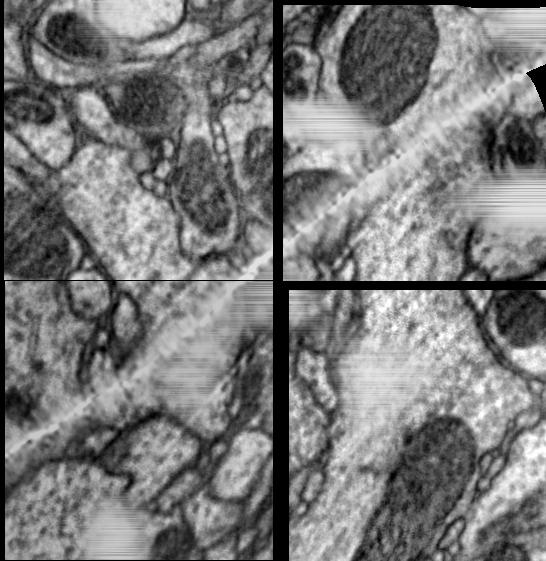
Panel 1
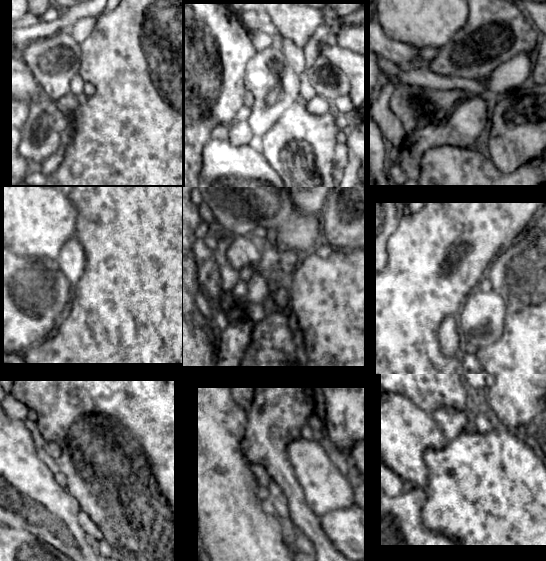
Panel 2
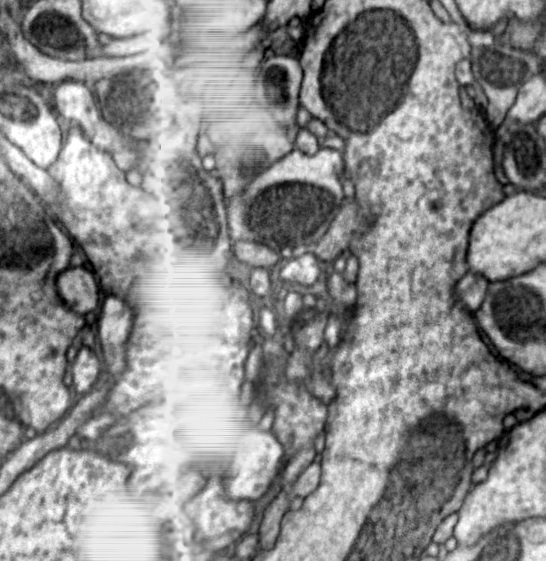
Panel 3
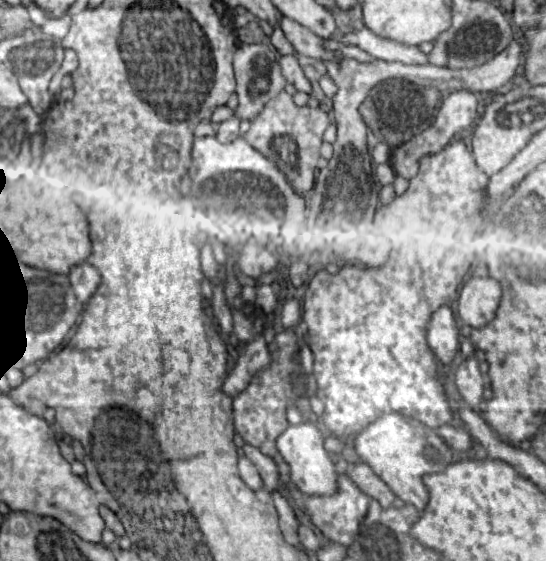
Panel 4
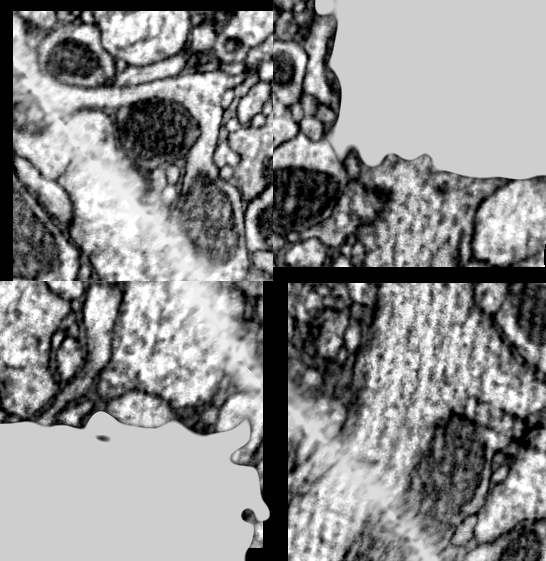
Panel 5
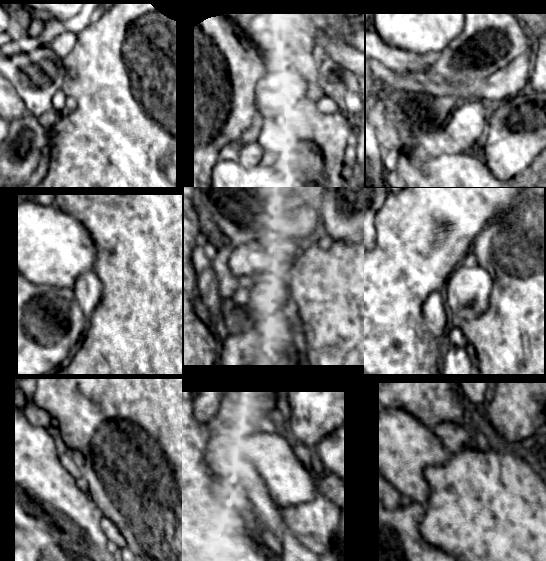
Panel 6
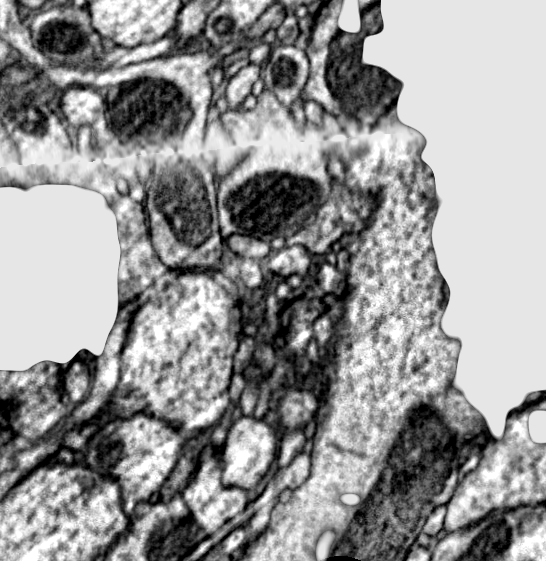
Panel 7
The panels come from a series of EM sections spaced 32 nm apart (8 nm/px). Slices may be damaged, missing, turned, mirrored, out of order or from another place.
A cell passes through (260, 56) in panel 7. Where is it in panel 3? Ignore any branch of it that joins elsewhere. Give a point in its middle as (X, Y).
(251, 61)

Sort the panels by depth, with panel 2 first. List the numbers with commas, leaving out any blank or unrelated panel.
2, 6, 1, 4, 3, 5, 7

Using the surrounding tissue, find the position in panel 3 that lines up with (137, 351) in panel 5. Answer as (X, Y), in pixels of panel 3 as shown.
(158, 362)

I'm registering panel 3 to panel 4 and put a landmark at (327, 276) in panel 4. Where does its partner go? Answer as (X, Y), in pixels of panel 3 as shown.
(230, 284)

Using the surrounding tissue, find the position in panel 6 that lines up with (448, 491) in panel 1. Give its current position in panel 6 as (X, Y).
(116, 490)

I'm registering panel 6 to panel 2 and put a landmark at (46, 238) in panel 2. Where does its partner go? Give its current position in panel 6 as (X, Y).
(60, 266)

